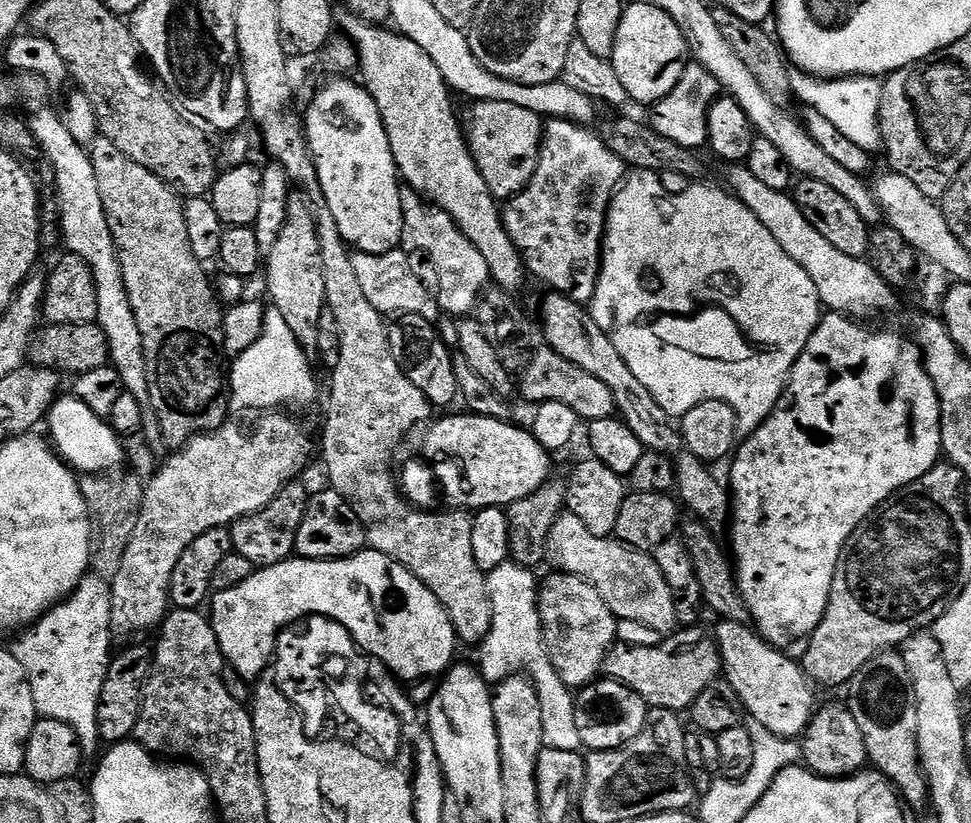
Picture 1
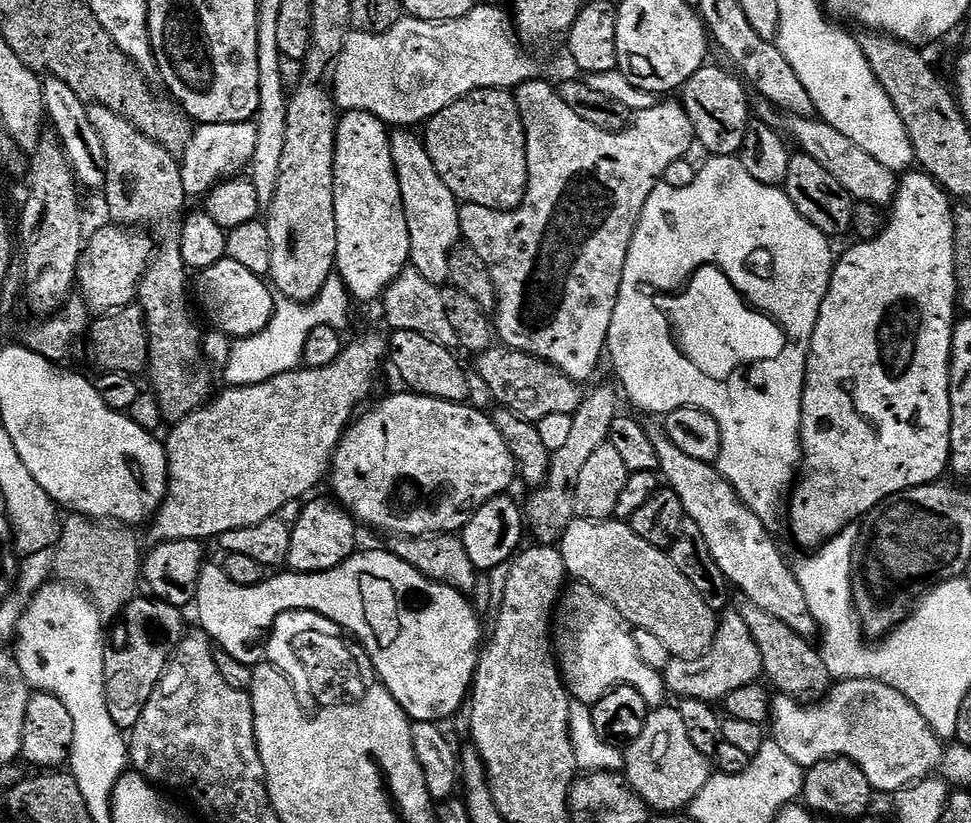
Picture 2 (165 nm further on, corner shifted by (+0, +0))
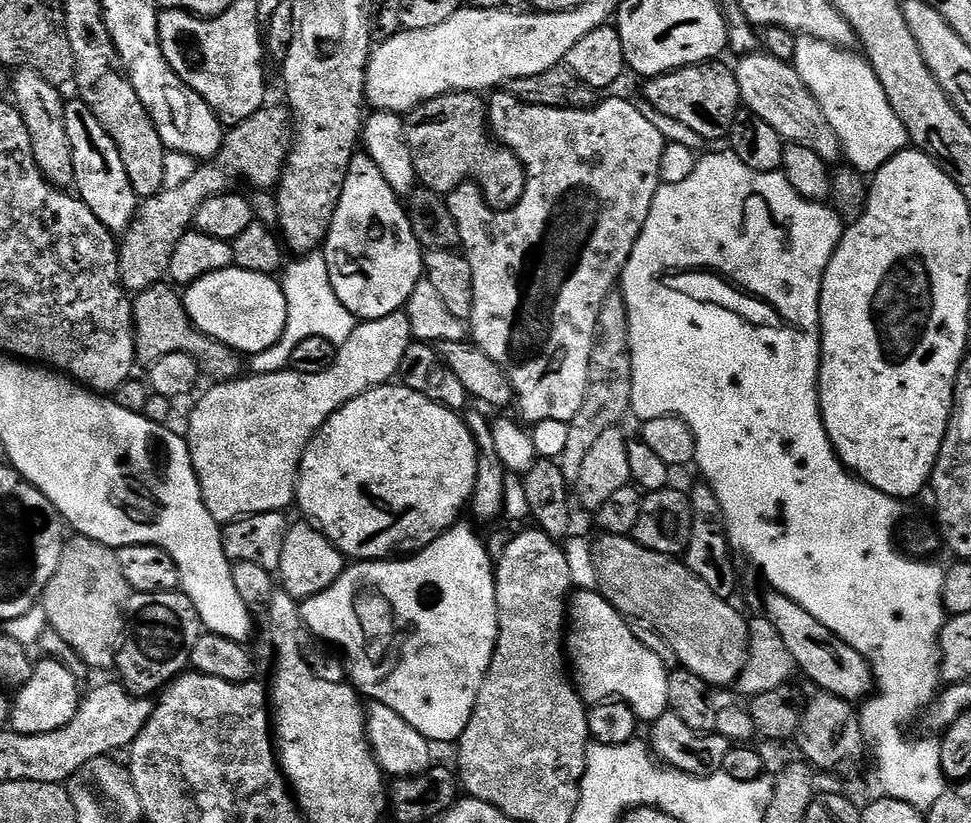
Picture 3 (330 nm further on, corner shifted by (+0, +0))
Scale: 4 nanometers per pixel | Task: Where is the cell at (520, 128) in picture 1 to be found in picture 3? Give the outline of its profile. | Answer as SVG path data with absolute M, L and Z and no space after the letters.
M471 92L436 97L420 104L403 117L404 137L414 162L416 179L427 191L447 194L465 182L476 185L479 195L492 210L513 208L524 193L524 168L520 160L503 144L490 139L486 127L486 108L481 97Z

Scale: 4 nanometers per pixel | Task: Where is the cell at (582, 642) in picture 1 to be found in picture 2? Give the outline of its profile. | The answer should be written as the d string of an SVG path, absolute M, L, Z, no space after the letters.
M573 583L561 595L552 622L552 647L569 697L591 706L611 688L630 686L642 694L649 709L661 707L666 697L664 677L644 661L635 635L632 625L618 614L613 604L606 602L606 598L590 590L590 586Z

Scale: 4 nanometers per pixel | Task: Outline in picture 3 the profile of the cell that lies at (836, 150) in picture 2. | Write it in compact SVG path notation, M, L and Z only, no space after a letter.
M744 54L734 64L734 79L743 107L754 113L766 126L780 135L780 139L793 144L801 144L818 154L826 162L841 159L842 149L829 125L824 121L823 112L816 105L816 99L802 82L791 63L767 54Z

